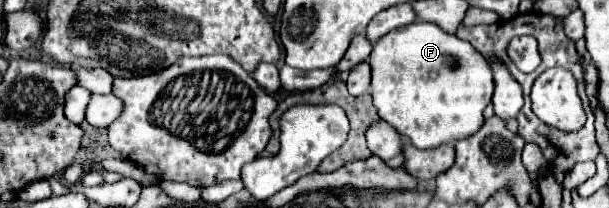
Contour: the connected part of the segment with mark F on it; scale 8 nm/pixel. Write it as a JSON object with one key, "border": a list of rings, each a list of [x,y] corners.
{"border":[[[412,22],[382,36],[370,58],[372,98],[378,116],[408,138],[416,148],[436,148],[480,130],[484,108],[492,100],[491,65],[470,42],[446,34],[436,24]]]}

